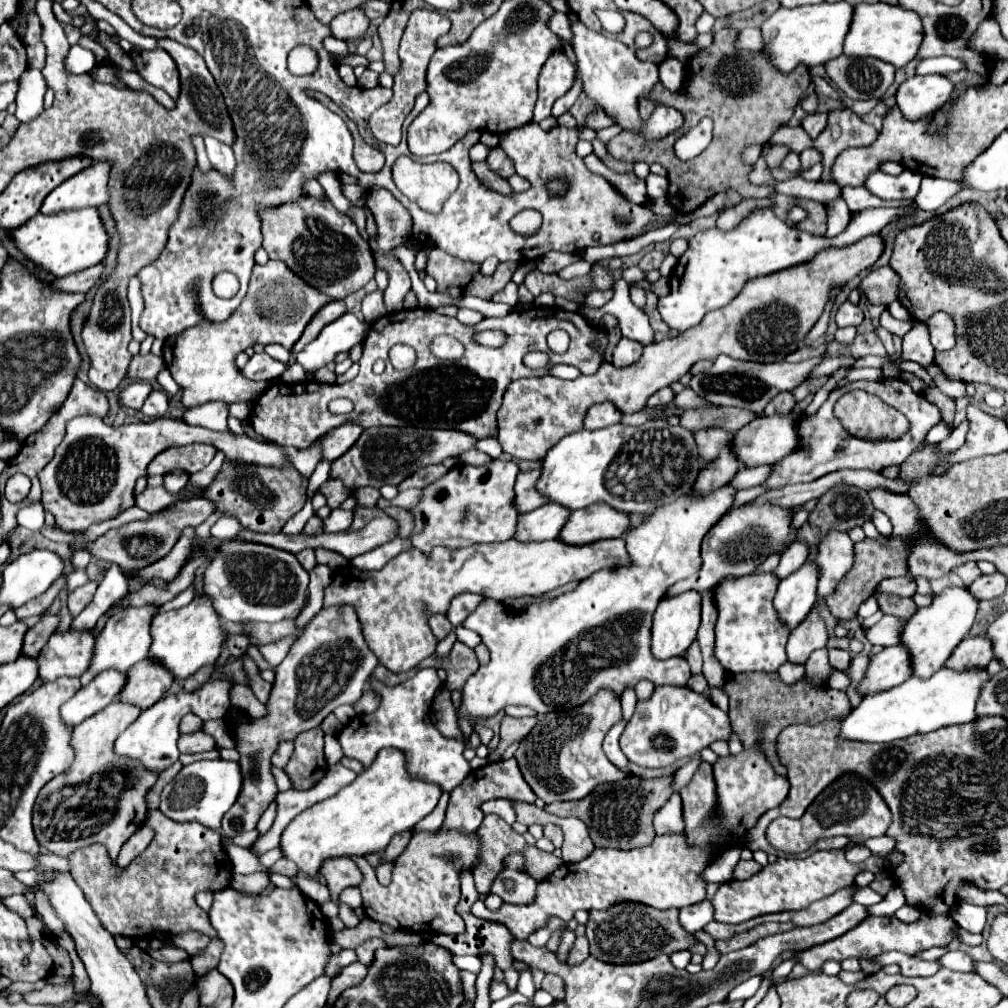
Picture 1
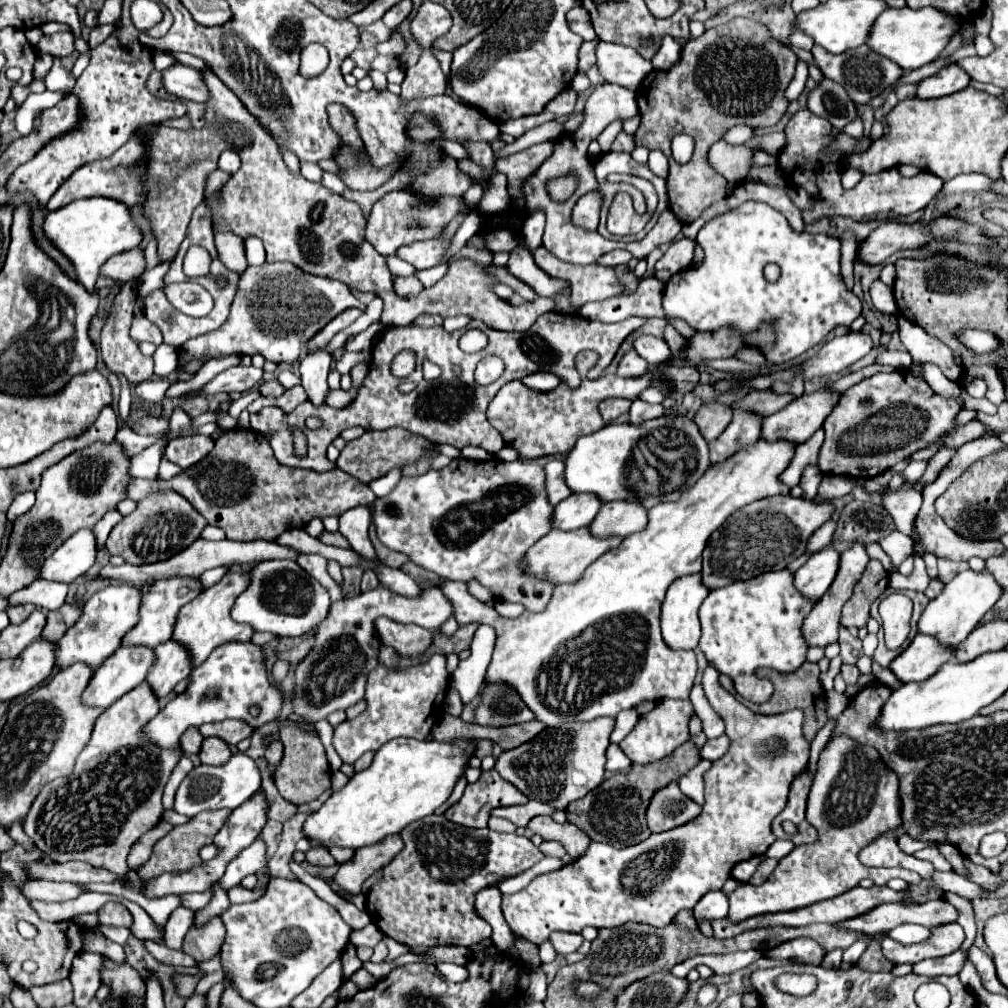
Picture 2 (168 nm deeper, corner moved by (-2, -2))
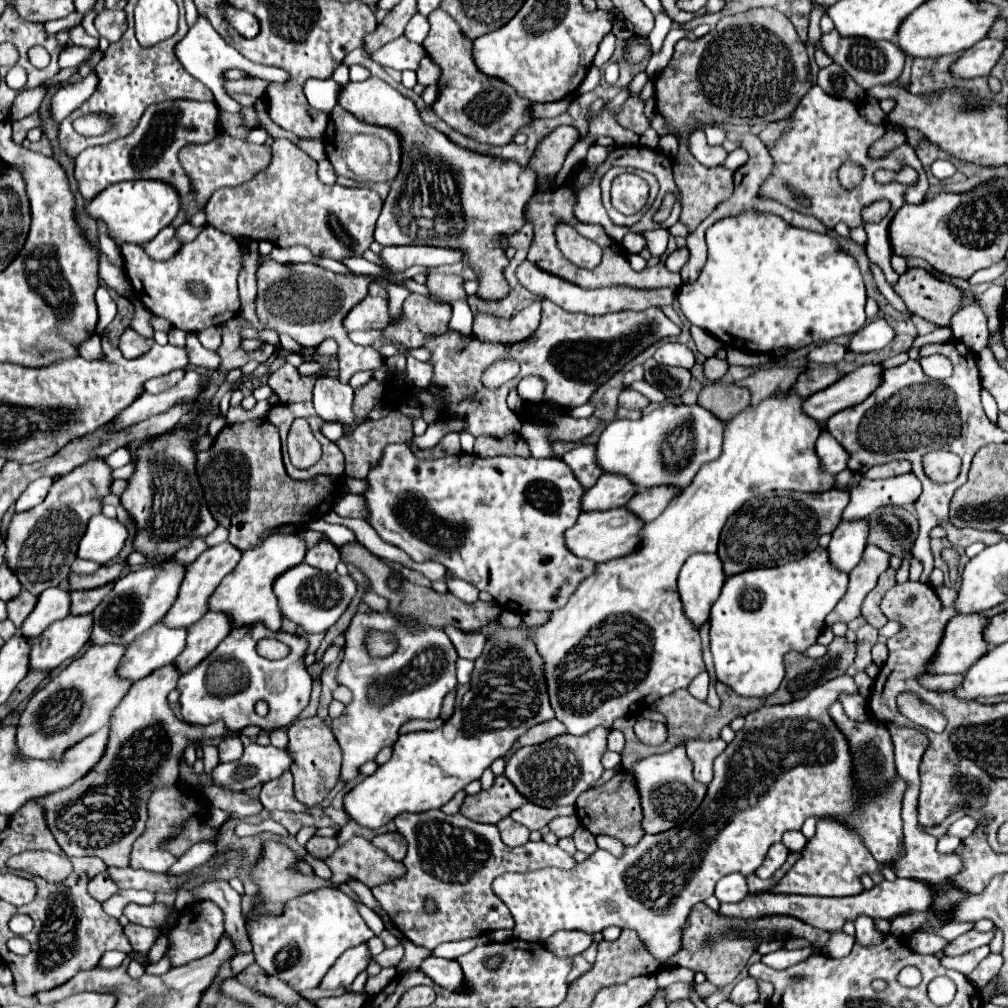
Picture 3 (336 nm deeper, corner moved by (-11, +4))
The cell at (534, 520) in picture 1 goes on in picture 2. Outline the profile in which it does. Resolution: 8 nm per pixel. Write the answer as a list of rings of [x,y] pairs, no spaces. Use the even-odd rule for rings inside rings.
[[[572,494],[560,504],[556,504],[552,526],[560,530],[576,530],[578,526],[590,526],[600,506],[602,500],[596,494]]]

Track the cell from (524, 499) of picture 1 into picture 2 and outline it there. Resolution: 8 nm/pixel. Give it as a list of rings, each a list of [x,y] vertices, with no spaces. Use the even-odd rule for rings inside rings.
[[[550,460],[544,466],[544,470],[546,470],[546,490],[548,490],[550,504],[558,504],[564,498],[568,498],[572,492],[564,480],[564,462],[562,460]]]

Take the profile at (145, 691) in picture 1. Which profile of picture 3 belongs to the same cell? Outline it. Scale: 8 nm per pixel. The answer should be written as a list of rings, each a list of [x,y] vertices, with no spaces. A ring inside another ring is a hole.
[[[207,612],[199,622],[187,628],[187,644],[181,656],[175,660],[175,668],[185,674],[211,654],[217,644],[231,632],[229,618],[219,612]]]

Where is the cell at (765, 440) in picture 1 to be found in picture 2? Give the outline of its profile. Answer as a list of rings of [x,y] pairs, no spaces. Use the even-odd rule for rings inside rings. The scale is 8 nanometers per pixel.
[[[822,386],[812,394],[802,394],[786,408],[764,418],[762,438],[766,440],[788,438],[802,444],[822,426],[822,422],[838,404],[838,400],[840,394],[828,386]]]

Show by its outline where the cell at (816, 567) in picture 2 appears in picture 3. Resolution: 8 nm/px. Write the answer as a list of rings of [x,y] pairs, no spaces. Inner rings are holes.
[[[853,520],[853,522],[841,522],[833,534],[831,542],[827,546],[829,560],[833,568],[839,568],[839,572],[851,572],[863,554],[865,538],[867,538],[867,520]]]

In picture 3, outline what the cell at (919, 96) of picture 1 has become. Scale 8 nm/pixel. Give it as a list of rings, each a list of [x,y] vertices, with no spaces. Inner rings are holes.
[[[983,38],[969,50],[965,50],[953,64],[951,64],[951,76],[959,80],[969,80],[977,76],[989,76],[991,68],[999,60],[1003,52],[1003,40]]]

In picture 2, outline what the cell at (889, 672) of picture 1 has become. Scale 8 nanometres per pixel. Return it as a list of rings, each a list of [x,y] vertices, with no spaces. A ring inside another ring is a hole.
[[[918,634],[904,654],[890,664],[890,670],[894,670],[902,682],[920,682],[936,674],[952,656],[954,648],[938,642],[934,636]]]

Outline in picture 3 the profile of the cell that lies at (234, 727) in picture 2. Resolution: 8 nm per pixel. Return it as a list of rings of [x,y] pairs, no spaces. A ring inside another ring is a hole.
[[[163,666],[135,682],[111,714],[109,740],[99,764],[63,792],[35,798],[47,818],[47,828],[67,856],[97,856],[107,866],[127,868],[131,844],[147,828],[147,800],[155,788],[167,788],[179,778],[181,754],[189,744],[231,734],[223,720],[209,726],[181,722],[167,704],[167,694],[177,686],[177,668]]]

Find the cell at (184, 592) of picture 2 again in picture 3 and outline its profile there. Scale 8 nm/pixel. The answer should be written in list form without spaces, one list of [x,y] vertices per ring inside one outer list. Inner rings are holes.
[[[223,542],[219,546],[207,548],[195,562],[187,564],[183,584],[179,586],[179,596],[177,596],[175,604],[171,606],[171,610],[167,612],[167,616],[163,618],[163,624],[167,624],[169,628],[189,628],[191,624],[195,624],[207,612],[207,600],[209,600],[211,592],[237,566],[239,558],[241,558],[241,552],[233,544]]]

